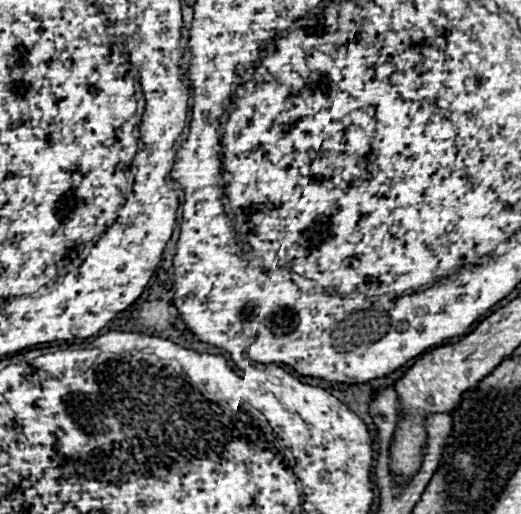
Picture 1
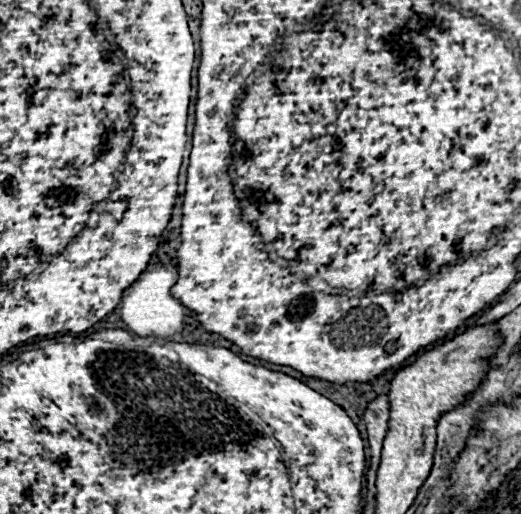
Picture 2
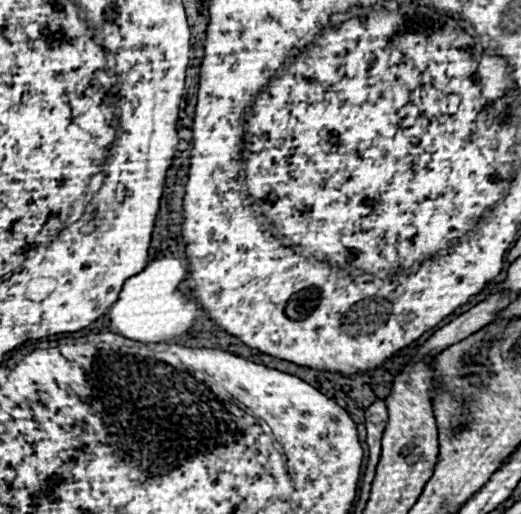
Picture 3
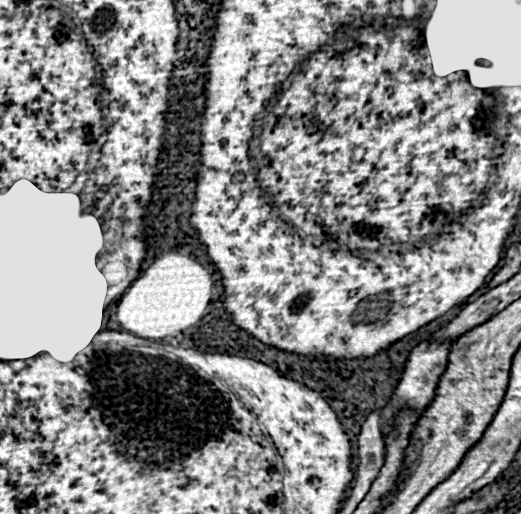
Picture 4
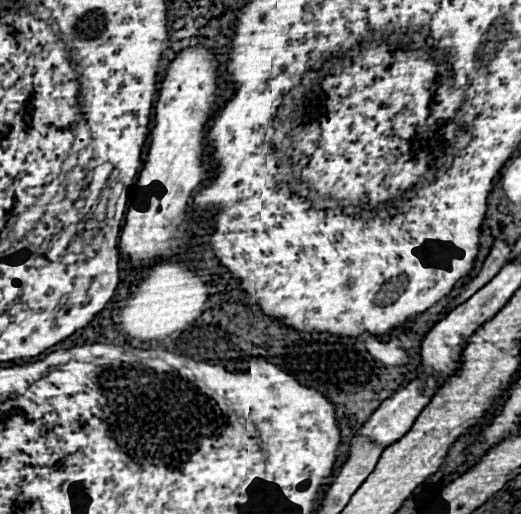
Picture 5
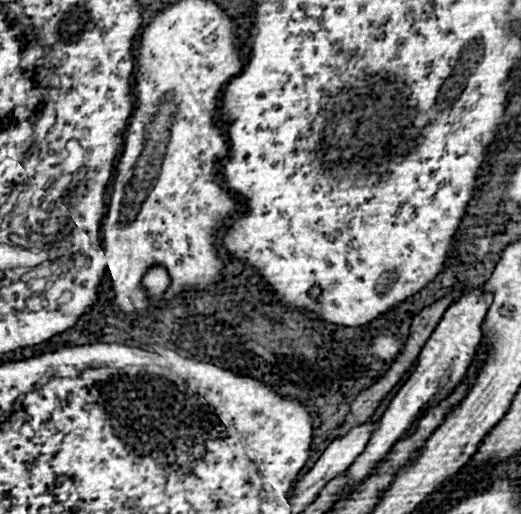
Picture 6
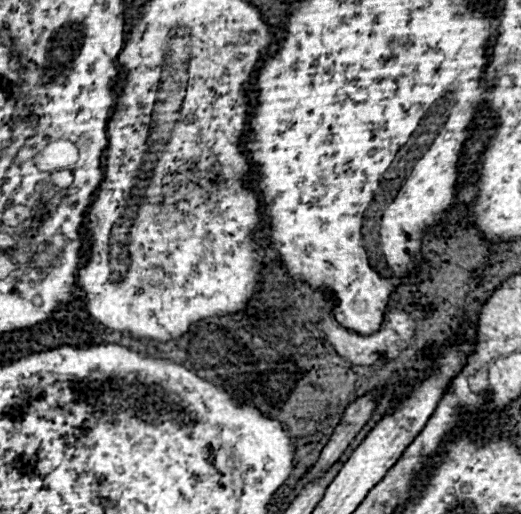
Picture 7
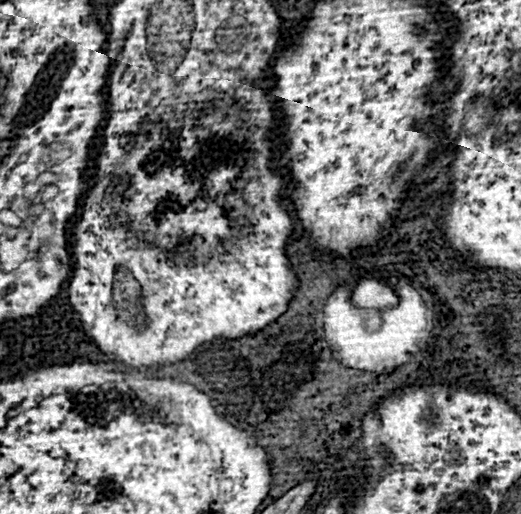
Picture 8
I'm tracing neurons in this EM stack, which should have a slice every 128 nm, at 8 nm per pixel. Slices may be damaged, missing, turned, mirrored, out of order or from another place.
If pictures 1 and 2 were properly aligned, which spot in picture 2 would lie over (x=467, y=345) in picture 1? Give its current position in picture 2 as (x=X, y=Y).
(x=465, y=352)

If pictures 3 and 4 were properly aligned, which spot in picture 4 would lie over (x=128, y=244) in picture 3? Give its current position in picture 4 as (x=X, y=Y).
(x=135, y=241)

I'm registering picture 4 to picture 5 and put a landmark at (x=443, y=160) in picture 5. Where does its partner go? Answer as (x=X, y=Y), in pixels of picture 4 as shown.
(x=450, y=173)

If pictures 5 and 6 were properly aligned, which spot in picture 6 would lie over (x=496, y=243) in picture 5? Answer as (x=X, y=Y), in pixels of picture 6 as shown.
(x=493, y=246)

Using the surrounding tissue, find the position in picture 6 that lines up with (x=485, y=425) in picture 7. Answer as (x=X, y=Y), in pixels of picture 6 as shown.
(x=480, y=419)

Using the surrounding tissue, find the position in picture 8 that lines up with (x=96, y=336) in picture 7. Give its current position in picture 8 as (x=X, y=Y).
(x=103, y=338)

